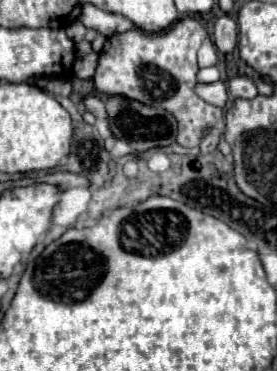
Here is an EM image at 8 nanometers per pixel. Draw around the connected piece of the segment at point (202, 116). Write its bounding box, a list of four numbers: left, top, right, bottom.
[93,16,223,148]

